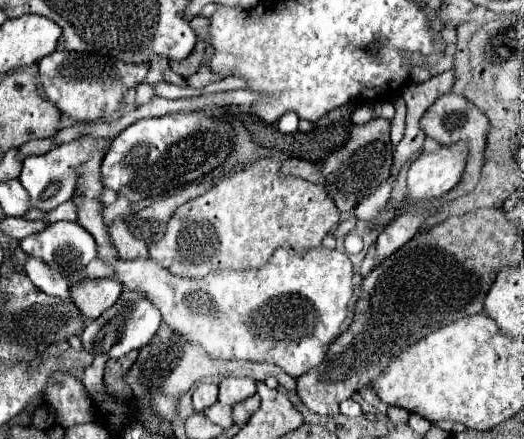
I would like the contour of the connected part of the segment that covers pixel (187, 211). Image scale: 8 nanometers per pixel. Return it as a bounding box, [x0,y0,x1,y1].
[150,158,340,278]

